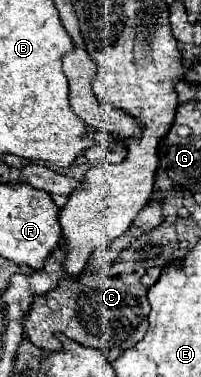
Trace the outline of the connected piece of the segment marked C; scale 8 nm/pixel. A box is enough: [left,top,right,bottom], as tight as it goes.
[24,260,148,352]

